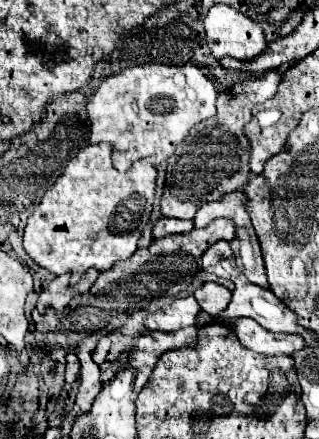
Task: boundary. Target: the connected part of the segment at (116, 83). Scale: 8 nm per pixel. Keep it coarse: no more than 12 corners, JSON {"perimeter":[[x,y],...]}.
{"perimeter":[[193,64],[105,78],[87,104],[89,142],[115,168],[163,162],[217,90]]}

